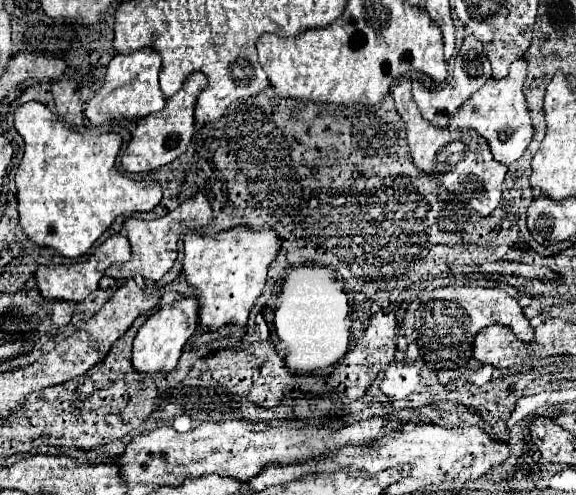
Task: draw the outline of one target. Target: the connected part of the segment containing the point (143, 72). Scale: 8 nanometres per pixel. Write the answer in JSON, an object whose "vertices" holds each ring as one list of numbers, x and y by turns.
{"vertices":[[143,48,127,56,121,54,115,56,107,66,107,76,101,90,87,102,85,116,89,118,89,122,95,126,111,120,137,122,149,114,161,112,167,102,159,88,159,70,161,70,161,56,149,48]]}

